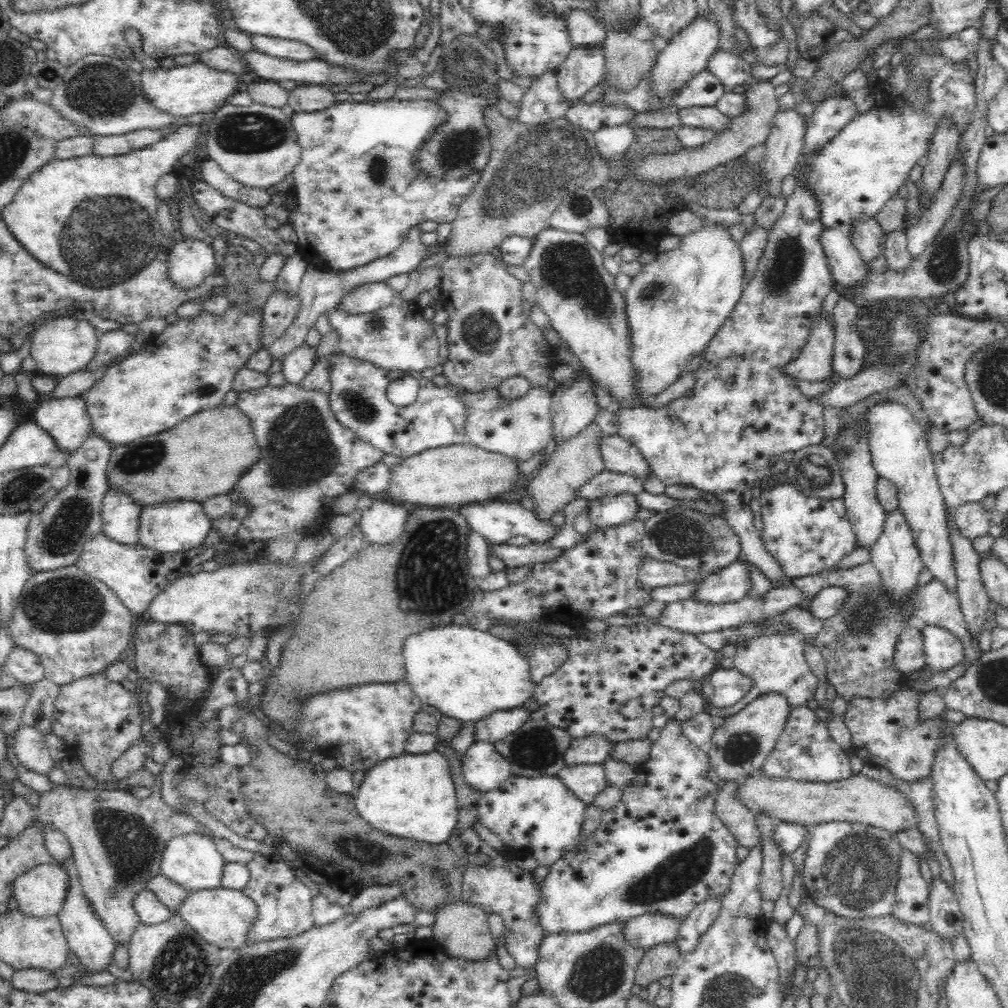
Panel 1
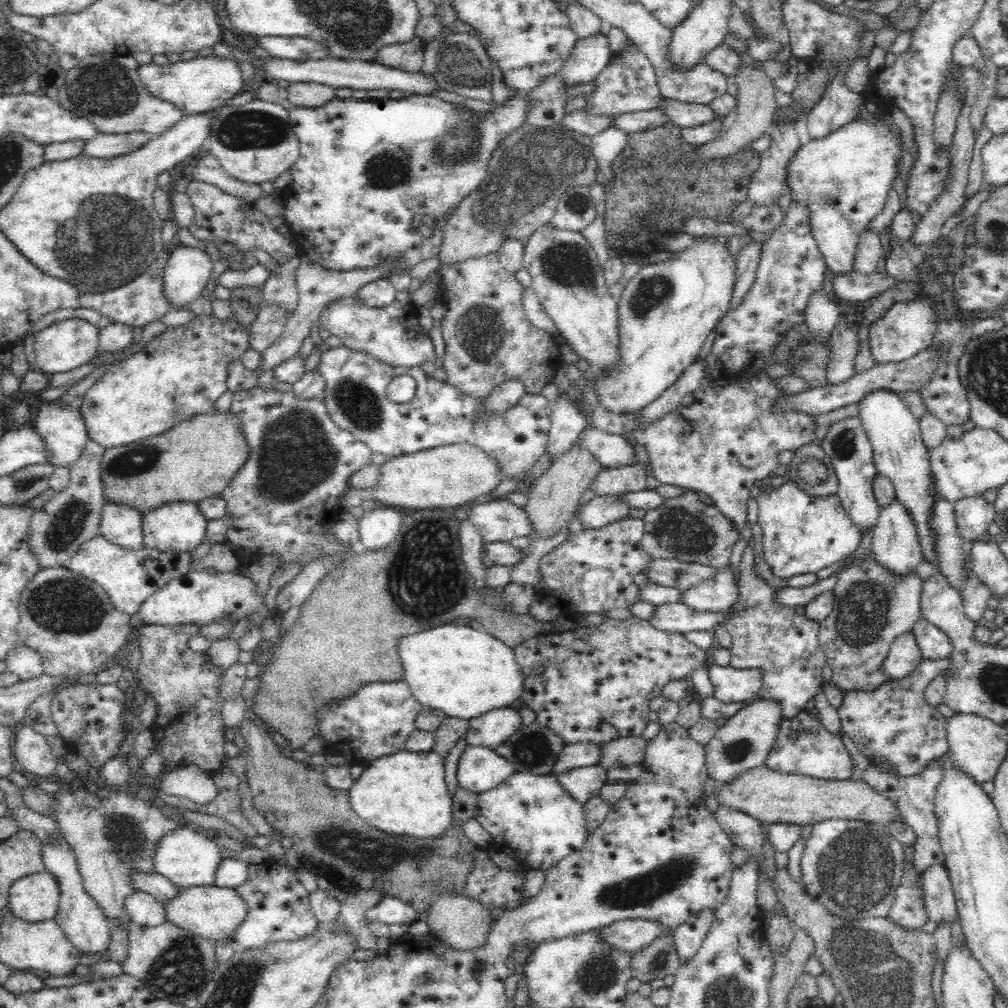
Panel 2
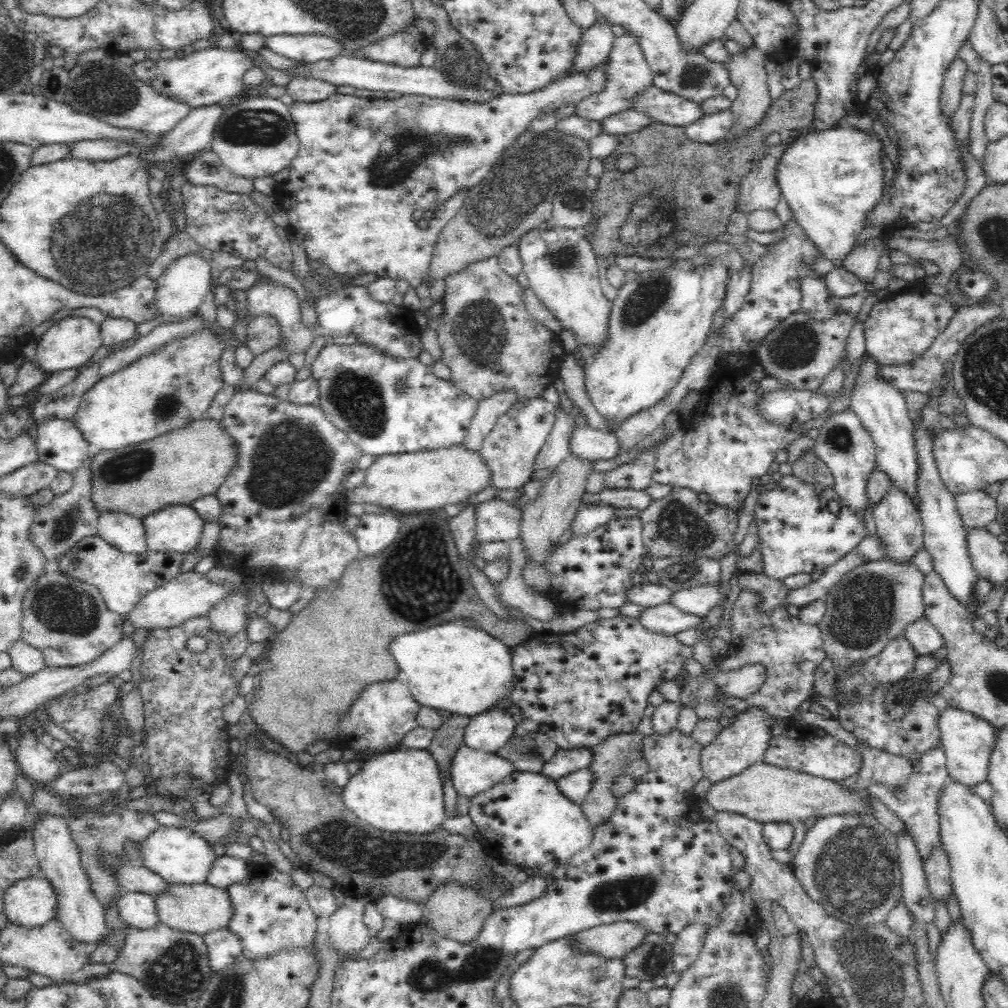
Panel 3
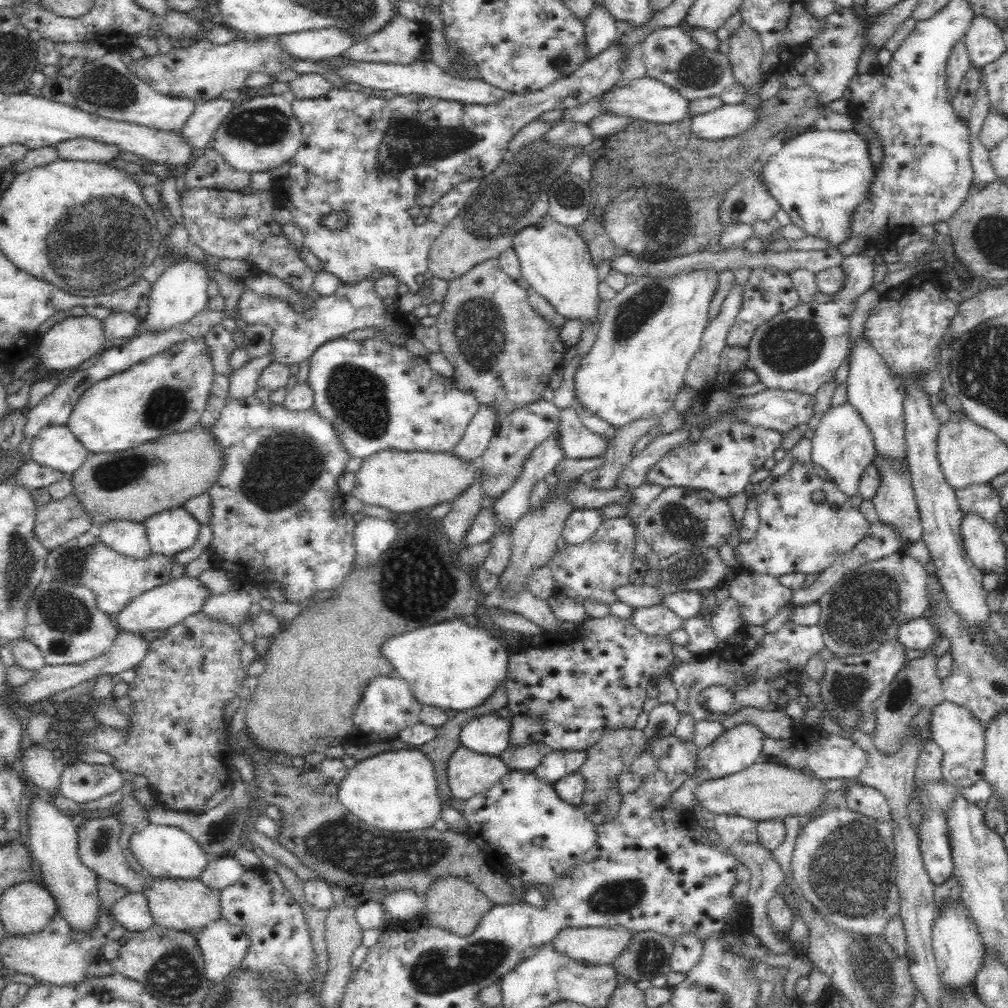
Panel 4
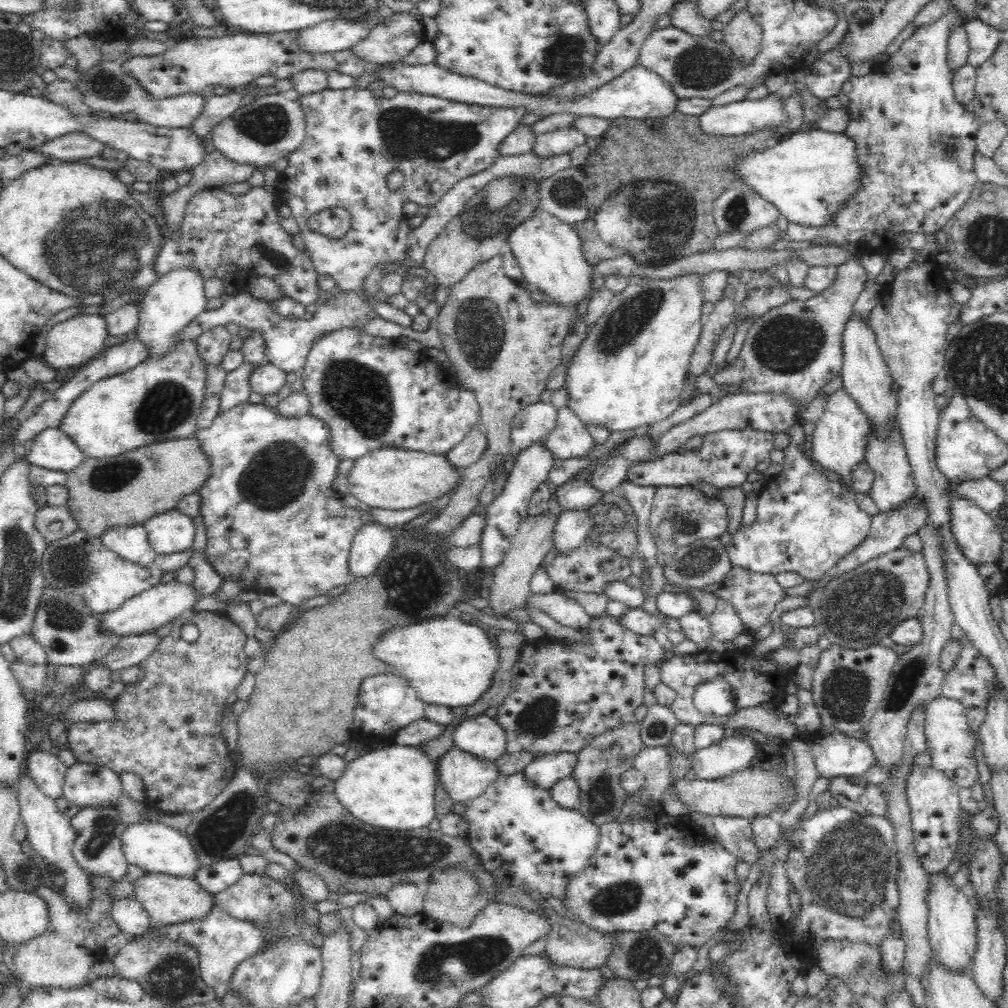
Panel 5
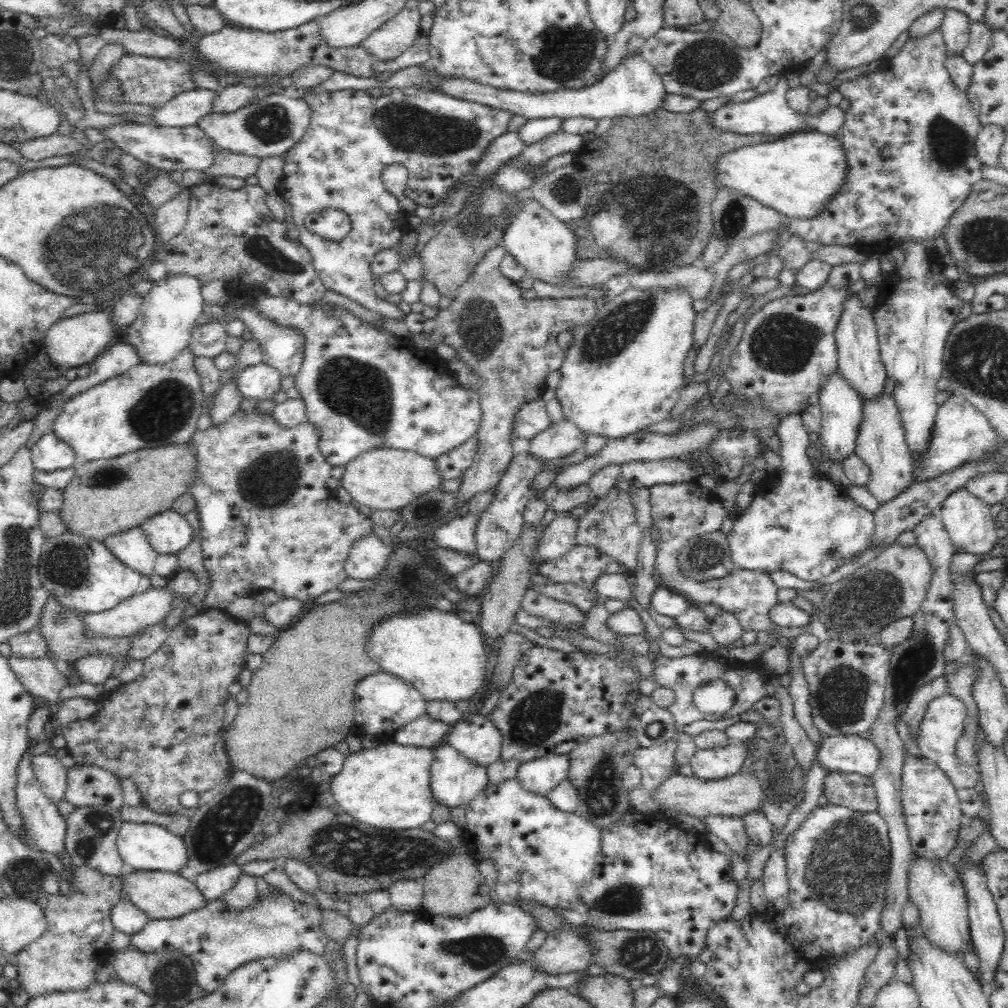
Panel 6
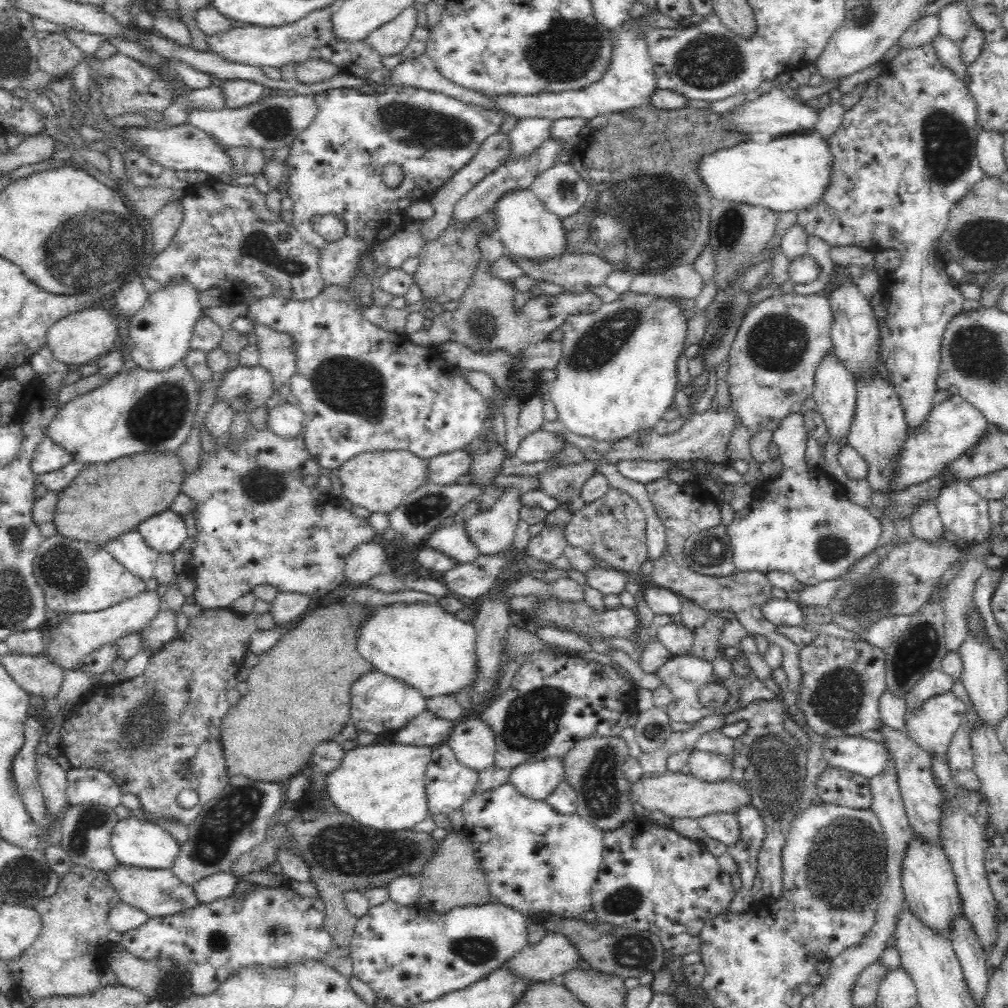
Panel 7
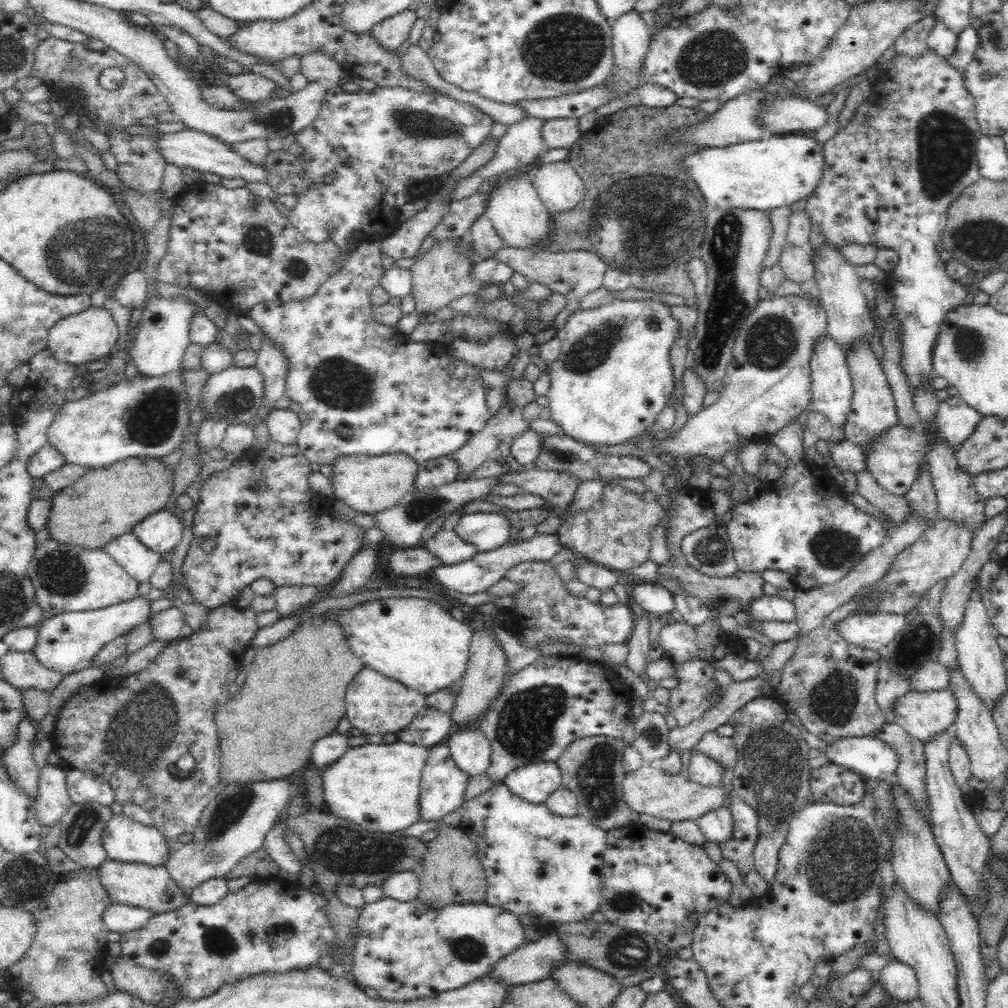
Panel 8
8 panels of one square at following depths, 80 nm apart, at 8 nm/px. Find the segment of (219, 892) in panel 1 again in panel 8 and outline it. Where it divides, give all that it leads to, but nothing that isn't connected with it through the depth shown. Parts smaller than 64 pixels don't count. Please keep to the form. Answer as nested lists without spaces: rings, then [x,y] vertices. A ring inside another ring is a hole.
[[[106,860],[96,868],[100,885],[108,893],[108,898],[114,903],[134,905],[158,914],[176,910],[184,904],[190,903],[189,895],[182,893],[180,887],[168,875],[168,870],[163,866],[152,866],[143,863],[124,863],[114,860]]]

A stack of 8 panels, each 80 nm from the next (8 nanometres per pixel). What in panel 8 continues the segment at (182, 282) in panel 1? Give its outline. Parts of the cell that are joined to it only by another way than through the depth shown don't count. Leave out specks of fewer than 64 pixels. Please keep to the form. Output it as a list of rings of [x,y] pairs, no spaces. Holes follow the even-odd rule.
[[[160,296],[152,299],[144,308],[144,316],[130,352],[130,359],[134,362],[138,376],[158,378],[181,369],[183,354],[191,342],[188,327],[195,314],[193,304],[187,302],[184,297],[168,299]]]

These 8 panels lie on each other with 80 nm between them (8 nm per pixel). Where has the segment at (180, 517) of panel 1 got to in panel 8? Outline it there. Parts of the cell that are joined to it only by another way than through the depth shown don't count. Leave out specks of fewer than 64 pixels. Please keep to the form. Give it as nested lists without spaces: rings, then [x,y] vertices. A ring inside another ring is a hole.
[[[162,509],[152,512],[131,530],[136,538],[159,555],[170,552],[180,542],[182,524],[170,511]]]

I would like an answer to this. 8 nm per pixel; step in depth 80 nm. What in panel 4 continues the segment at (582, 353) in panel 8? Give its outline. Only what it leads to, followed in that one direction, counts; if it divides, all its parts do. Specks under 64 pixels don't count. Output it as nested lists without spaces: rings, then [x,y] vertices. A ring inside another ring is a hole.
[[[698,270],[674,274],[666,278],[640,276],[634,284],[627,284],[609,302],[606,316],[600,322],[596,338],[589,351],[580,358],[573,379],[576,402],[584,410],[600,417],[616,428],[638,419],[658,419],[674,406],[679,391],[684,387],[687,366],[698,350],[702,333],[709,324],[710,298],[714,295],[719,274]]]

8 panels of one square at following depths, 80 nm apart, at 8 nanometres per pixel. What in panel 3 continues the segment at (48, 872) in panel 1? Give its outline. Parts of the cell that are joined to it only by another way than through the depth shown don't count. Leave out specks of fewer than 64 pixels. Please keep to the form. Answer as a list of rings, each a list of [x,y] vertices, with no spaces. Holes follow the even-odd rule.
[[[38,877],[17,880],[2,900],[8,923],[26,928],[44,926],[58,912],[58,899],[50,881]]]

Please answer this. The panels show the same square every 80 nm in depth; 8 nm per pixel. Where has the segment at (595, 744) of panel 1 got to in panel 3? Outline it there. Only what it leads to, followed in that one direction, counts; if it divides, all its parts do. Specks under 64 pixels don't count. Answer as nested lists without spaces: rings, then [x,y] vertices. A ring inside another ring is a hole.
[[[588,748],[558,750],[550,761],[541,767],[542,775],[556,780],[578,770],[588,769],[592,763],[592,752]]]

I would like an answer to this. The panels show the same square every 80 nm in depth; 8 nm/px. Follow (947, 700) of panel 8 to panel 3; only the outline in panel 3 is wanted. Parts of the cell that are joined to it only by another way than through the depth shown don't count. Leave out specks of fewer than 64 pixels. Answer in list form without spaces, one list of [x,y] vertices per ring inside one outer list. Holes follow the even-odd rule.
[[[946,706],[938,714],[937,728],[947,758],[948,780],[972,788],[980,782],[985,782],[989,770],[989,757],[995,748],[997,727],[992,727],[986,720],[976,717],[971,712]]]

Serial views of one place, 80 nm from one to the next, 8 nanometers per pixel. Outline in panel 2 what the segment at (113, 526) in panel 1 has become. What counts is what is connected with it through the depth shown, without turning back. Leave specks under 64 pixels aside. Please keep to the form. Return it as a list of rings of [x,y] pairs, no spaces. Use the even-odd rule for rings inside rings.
[[[104,503],[101,512],[100,535],[108,542],[126,550],[144,547],[142,513],[120,503]]]

